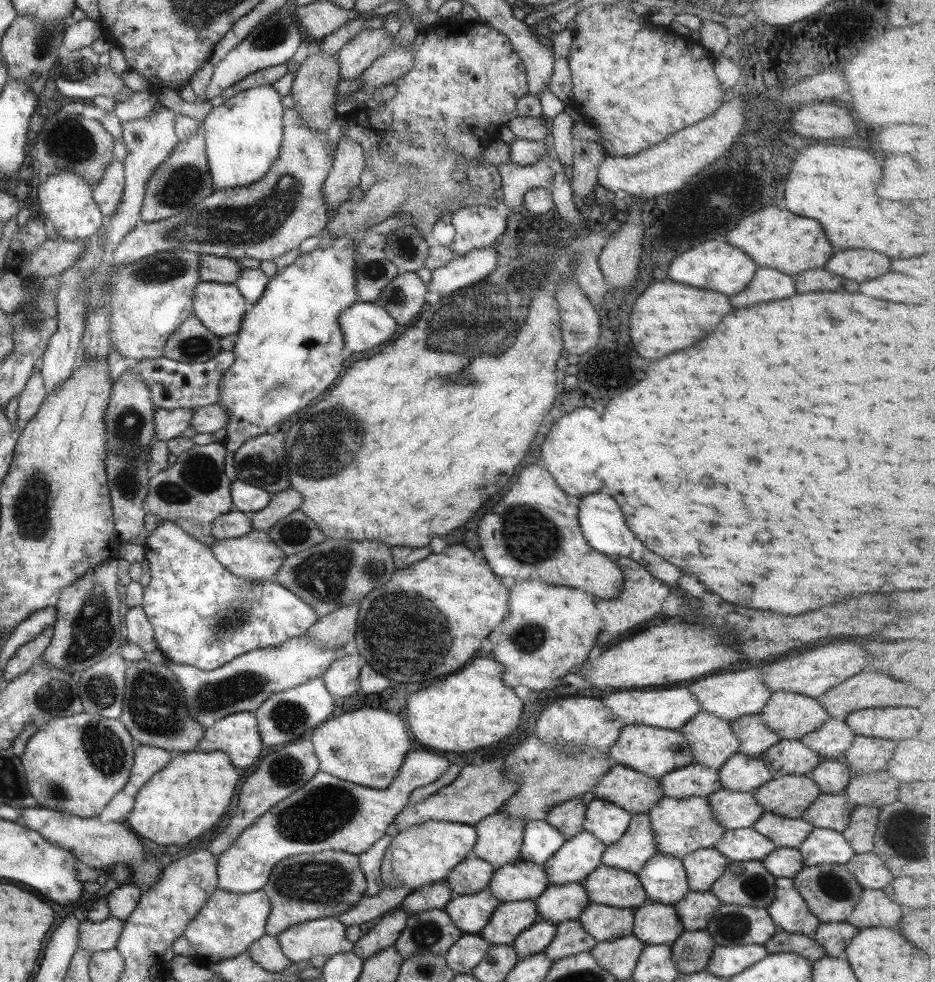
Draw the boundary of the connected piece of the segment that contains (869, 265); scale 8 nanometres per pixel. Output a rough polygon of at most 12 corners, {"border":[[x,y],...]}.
{"border":[[870,250],[833,254],[825,270],[865,282],[889,270],[889,258]]}

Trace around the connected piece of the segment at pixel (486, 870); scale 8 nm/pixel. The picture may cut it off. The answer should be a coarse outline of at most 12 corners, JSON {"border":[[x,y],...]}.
{"border":[[469,851],[444,879],[454,896],[487,888],[494,869]]}

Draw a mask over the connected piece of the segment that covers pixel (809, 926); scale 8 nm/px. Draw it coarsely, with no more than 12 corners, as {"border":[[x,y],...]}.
{"border":[[775,877],[766,911],[775,926],[812,936],[820,922],[793,887]]}

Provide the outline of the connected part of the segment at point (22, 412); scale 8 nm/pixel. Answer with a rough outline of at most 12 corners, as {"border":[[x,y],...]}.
{"border":[[40,371],[17,397],[17,424],[29,422],[45,398]]}

